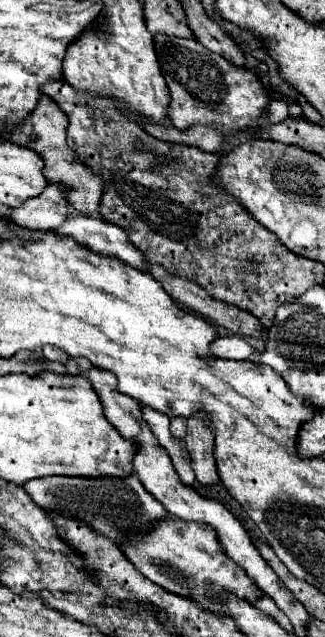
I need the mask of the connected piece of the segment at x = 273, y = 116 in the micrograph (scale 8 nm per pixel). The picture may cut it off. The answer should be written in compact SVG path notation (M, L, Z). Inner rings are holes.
M272 99L268 105L268 121L276 123L282 121L284 117L288 117L288 105L284 99Z

